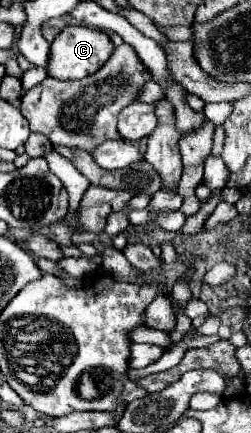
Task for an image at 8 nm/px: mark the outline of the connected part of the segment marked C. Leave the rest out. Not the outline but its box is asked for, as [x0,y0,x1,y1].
[47,27,113,79]

